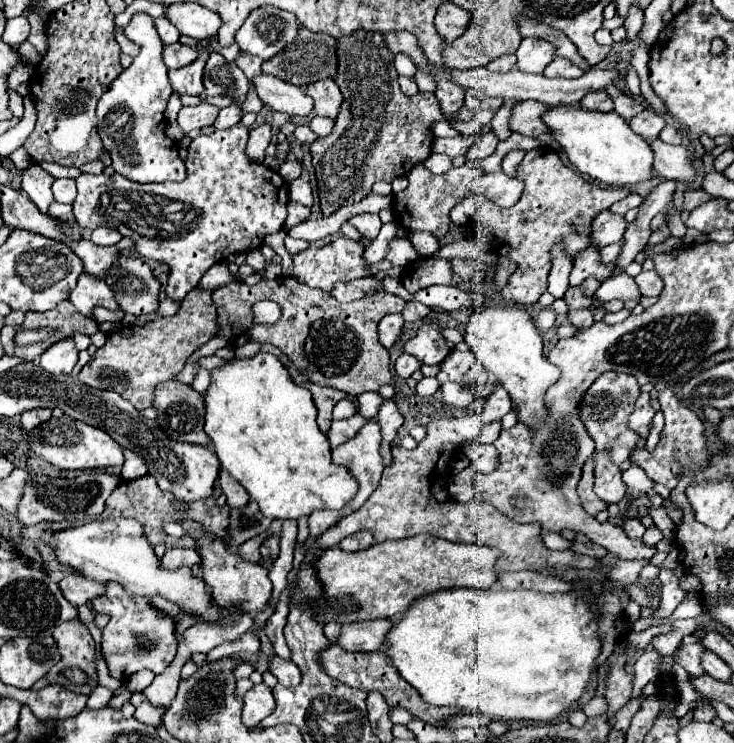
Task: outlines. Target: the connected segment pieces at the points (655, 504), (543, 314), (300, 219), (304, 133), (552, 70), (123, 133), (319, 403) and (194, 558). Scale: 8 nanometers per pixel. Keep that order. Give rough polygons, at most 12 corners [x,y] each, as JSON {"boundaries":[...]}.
{"boundaries":[[[638,465],[622,473],[628,489],[646,492],[653,508],[664,499],[654,482]],[[540,309],[534,323],[540,331],[556,325],[552,309]],[[288,201],[286,229],[304,223],[310,207]],[[298,125],[292,133],[300,143],[312,143],[316,135],[308,125]],[[556,57],[544,77],[580,77],[582,71],[568,59]],[[154,17],[124,35],[140,55],[96,105],[112,167],[136,183],[184,181],[164,135],[172,87]],[[310,385],[318,409],[320,431],[332,423],[332,407],[344,393]],[[194,549],[166,551],[162,569],[190,567],[200,573],[200,555]]]}

